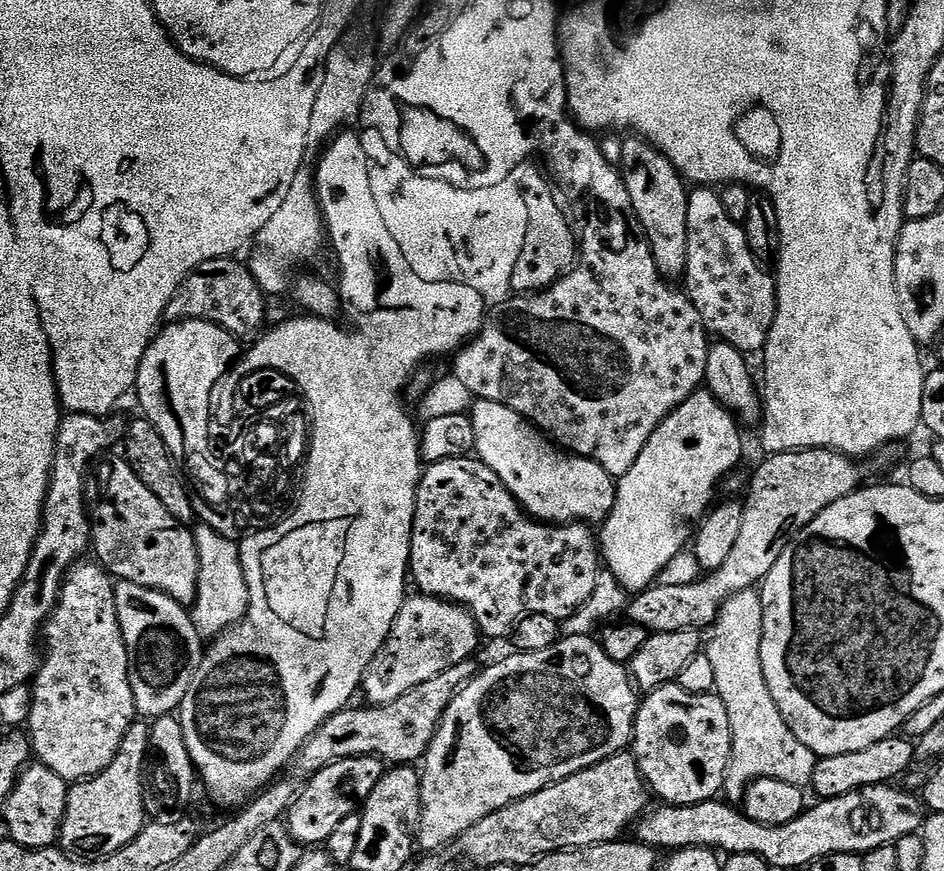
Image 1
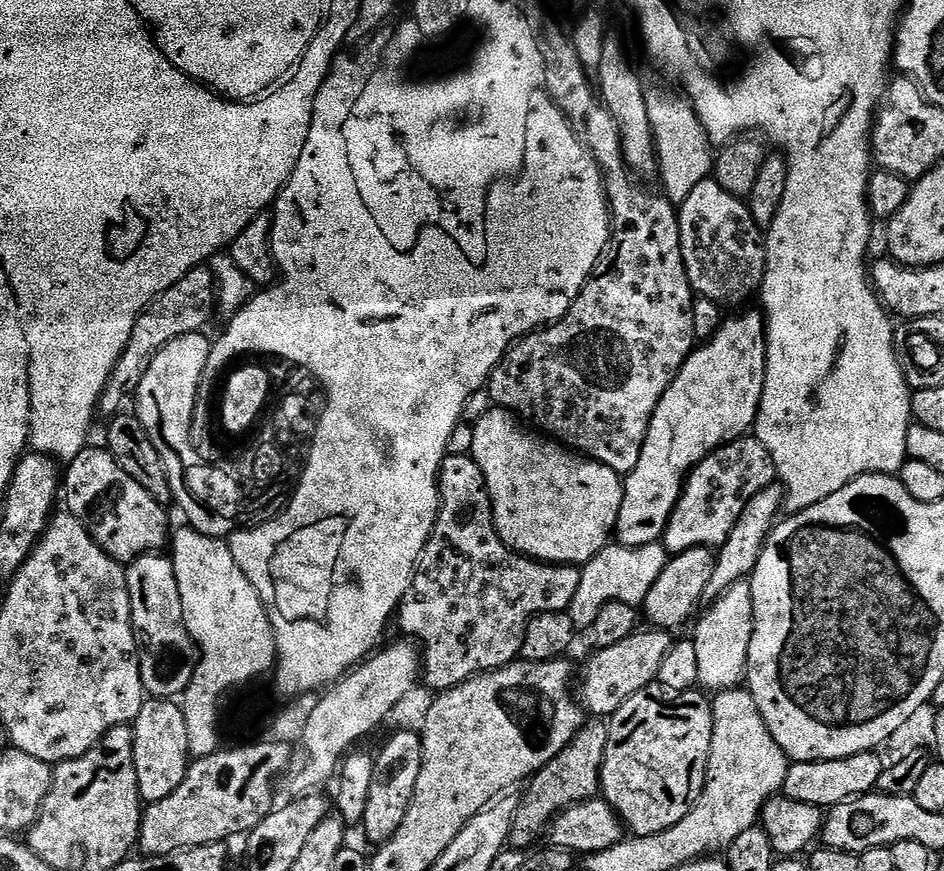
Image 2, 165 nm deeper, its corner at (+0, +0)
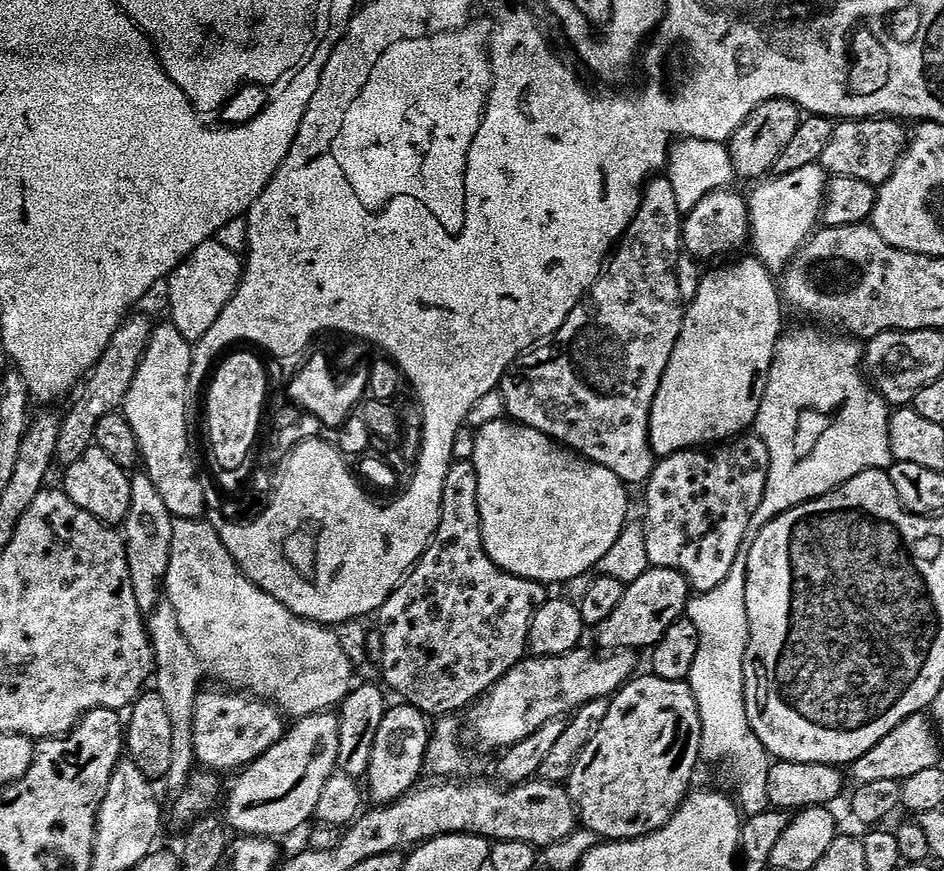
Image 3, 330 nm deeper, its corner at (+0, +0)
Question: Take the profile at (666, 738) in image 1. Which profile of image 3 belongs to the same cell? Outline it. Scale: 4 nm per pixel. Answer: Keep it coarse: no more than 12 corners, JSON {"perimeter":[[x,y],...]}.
{"perimeter":[[691,685],[611,697],[568,793],[608,842],[670,822],[701,763]]}

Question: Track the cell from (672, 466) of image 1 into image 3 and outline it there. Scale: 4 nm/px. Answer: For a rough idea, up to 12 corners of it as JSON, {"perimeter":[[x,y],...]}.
{"perimeter":[[708,272],[650,414],[657,457],[756,423],[785,309]]}

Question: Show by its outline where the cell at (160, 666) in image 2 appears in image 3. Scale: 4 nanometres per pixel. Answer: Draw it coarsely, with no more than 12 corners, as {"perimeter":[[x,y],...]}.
{"perimeter":[[147,474],[122,525],[140,611],[162,599],[173,517]]}

